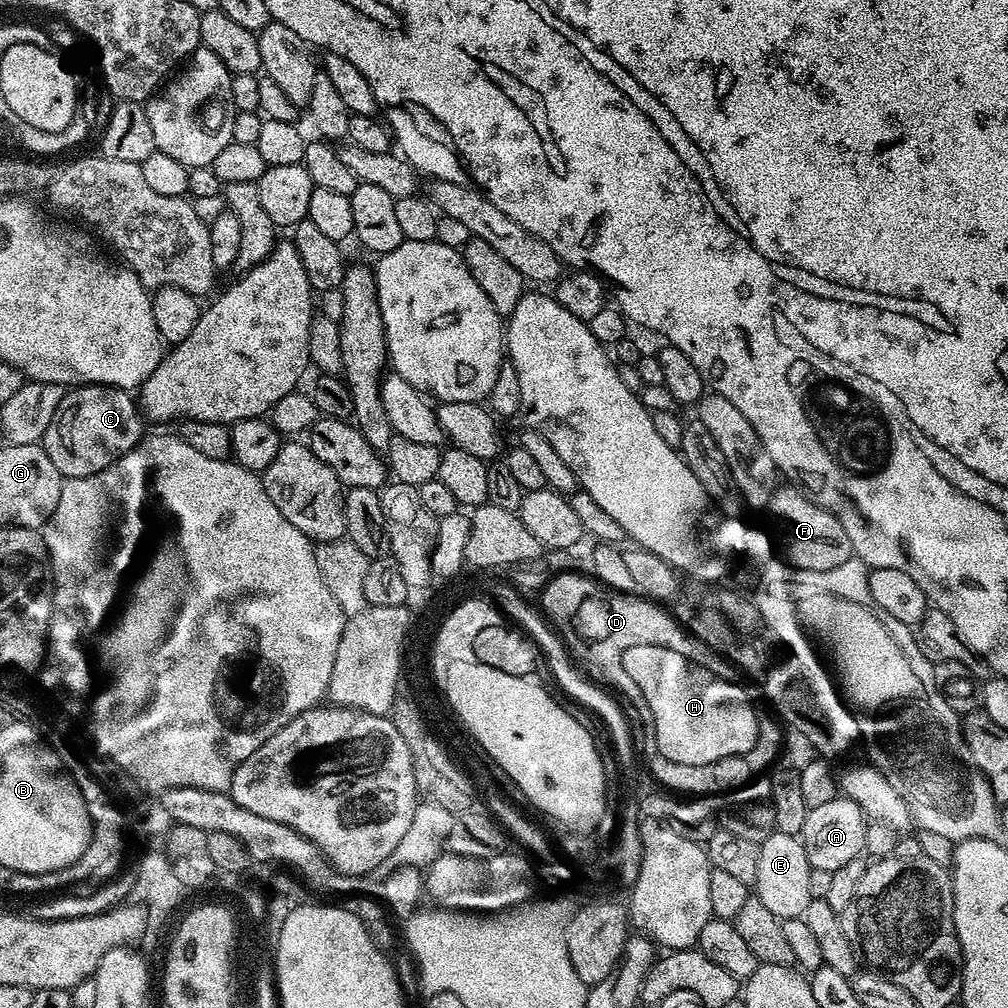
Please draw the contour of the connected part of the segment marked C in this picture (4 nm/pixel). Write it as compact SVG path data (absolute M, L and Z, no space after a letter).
M82 384L73 387L71 390L65 391L62 402L58 402L58 410L54 410L54 418L50 422L50 426L46 426L46 434L42 441L42 447L46 450L46 455L49 456L50 462L54 462L54 470L60 472L61 477L64 478L86 478L90 474L98 474L102 470L106 470L111 464L117 464L117 462L124 457L128 452L134 450L134 446L139 444L146 435L146 421L140 411L140 405L137 397L133 395L129 389L126 388L111 388L105 384Z

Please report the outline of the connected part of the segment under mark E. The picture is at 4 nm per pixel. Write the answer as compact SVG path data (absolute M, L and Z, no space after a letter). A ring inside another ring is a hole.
M773 830L765 840L759 841L758 878L754 885L754 895L766 905L766 910L781 922L803 917L806 906L810 906L810 874L812 867L806 862L806 850L799 836L782 834Z

